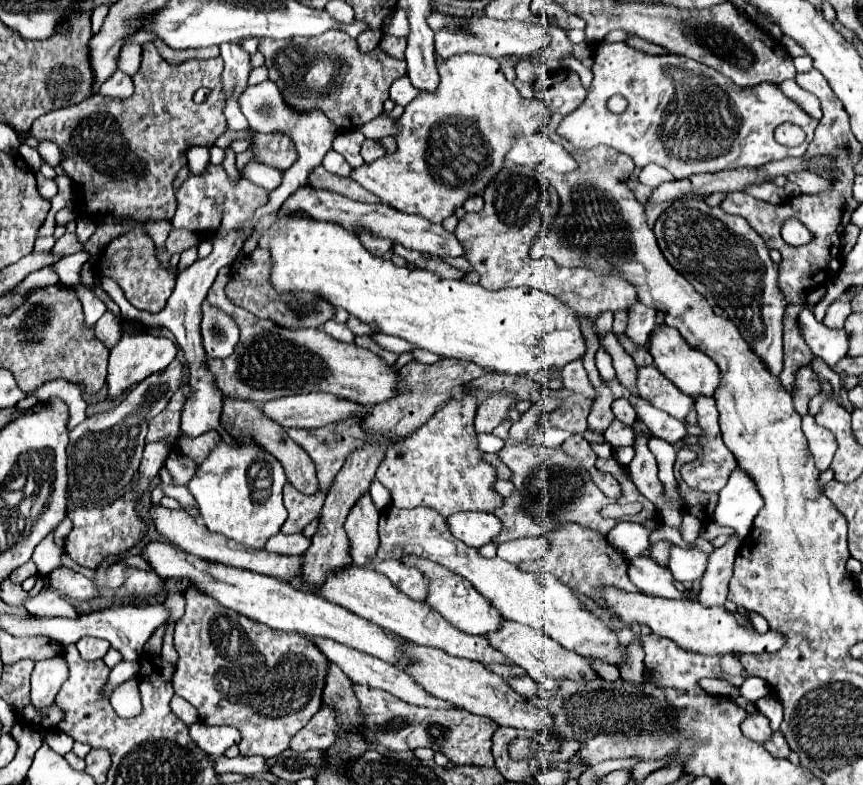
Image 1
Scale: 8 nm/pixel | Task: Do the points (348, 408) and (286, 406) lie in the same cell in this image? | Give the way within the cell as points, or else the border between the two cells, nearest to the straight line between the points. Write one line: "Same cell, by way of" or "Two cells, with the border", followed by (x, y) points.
Same cell, by way of (306, 403)

